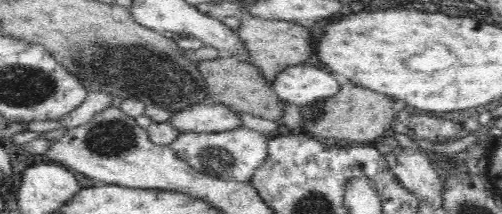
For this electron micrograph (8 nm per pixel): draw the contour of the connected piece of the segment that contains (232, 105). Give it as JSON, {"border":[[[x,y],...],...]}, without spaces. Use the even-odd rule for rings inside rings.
{"border":[[[238,57],[217,58],[200,61],[199,69],[207,82],[207,90],[209,90],[211,98],[230,109],[275,122],[288,114],[288,106],[277,95],[273,82],[267,80],[263,69],[258,68],[253,62],[250,63]]]}

